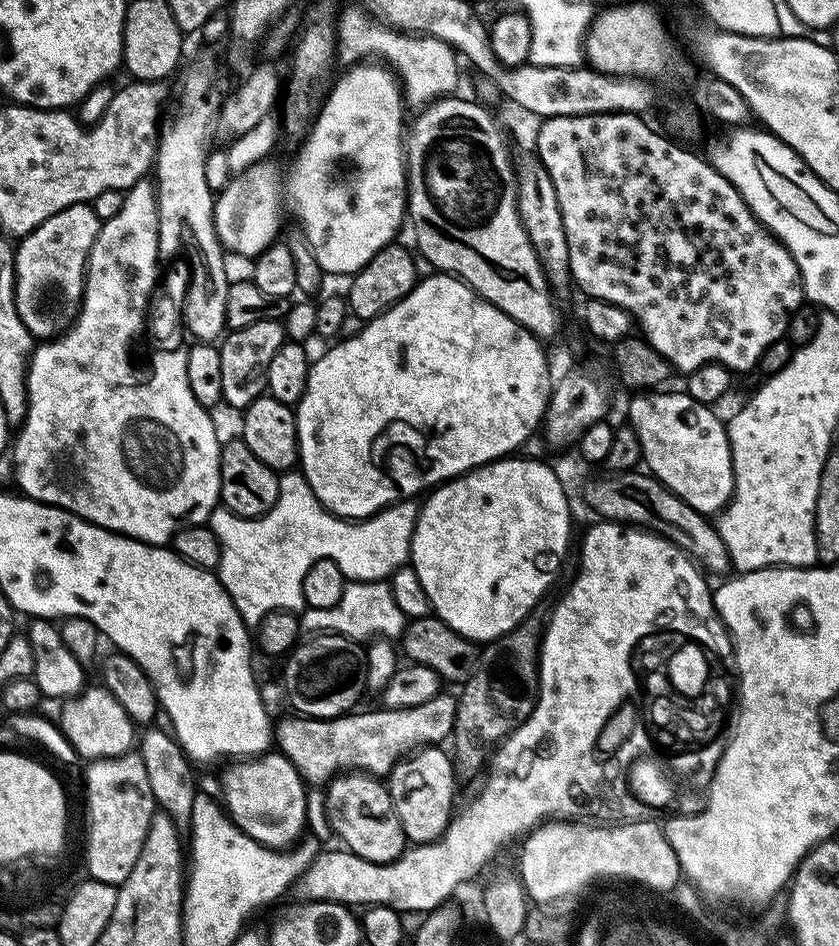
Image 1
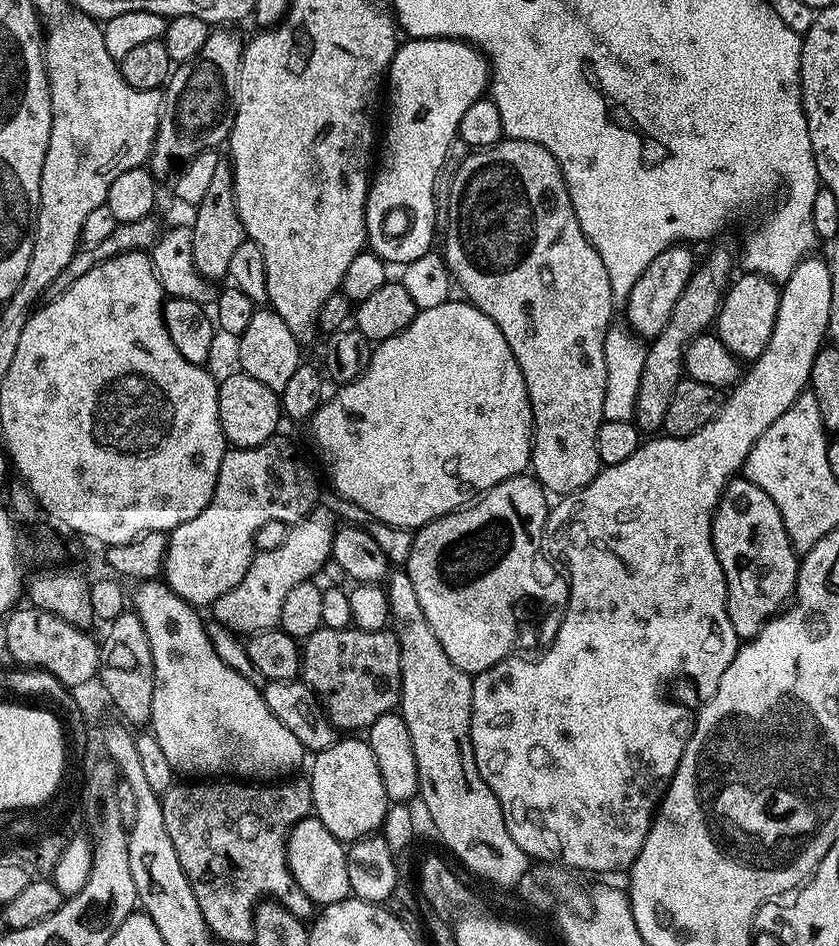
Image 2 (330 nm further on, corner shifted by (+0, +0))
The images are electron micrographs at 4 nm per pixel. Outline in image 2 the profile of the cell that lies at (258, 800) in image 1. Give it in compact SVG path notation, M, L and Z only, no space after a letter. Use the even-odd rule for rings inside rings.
M309 814L305 820L294 826L288 839L288 865L298 886L302 886L304 893L312 899L313 905L323 906L349 899L350 878L346 874L347 861L348 854L345 845L338 838L334 838L334 834L330 834L330 830L326 830L326 826L322 826L322 822L316 819L315 815Z

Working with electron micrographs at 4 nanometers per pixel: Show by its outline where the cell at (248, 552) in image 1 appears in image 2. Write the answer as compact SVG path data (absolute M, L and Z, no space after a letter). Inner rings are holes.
M323 506L313 508L305 520L289 527L286 542L282 542L278 550L257 551L253 555L242 582L238 582L234 590L226 590L222 598L210 605L214 620L237 634L265 632L268 628L277 627L286 594L290 594L291 588L298 586L298 582L313 579L332 559L332 543L337 527L338 521Z

